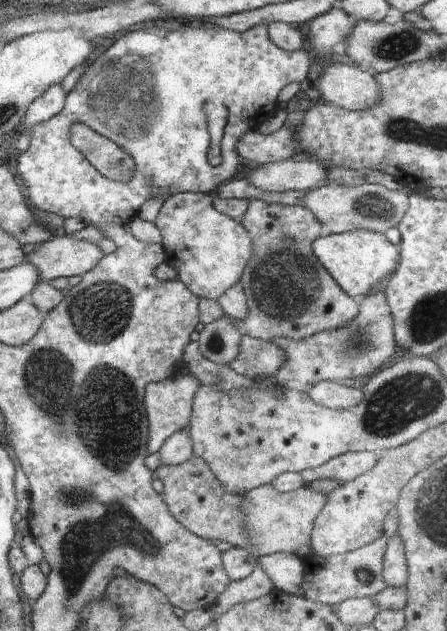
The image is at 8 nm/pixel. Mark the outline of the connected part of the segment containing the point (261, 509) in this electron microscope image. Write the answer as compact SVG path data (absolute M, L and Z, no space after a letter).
M269 483L252 488L251 491L243 493L243 496L242 511L246 514L246 527L254 546L251 552L257 558L275 553L297 555L301 560L313 556L312 528L316 516L327 502L325 493L317 492L309 484L293 491L281 492Z

